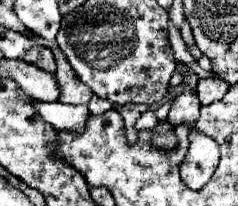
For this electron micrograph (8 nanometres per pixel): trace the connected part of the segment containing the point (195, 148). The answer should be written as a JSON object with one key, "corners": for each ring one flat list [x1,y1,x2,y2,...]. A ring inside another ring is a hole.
{"corners":[[192,133,190,135,190,149,180,165,180,177,190,189,202,189,210,177,214,175,214,169,218,165,218,143,206,135]]}

